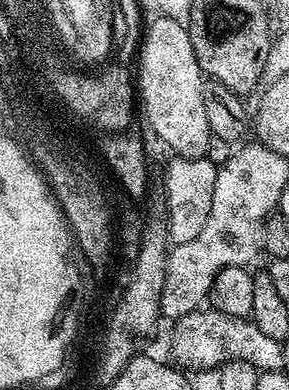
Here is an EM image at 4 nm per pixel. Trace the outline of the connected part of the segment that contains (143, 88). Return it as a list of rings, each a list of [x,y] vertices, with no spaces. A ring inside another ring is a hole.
[[[155,16],[150,25],[145,25],[136,56],[136,92],[140,97],[140,112],[146,115],[159,142],[167,144],[174,156],[200,160],[212,148],[208,118],[204,115],[204,73],[192,50],[189,27],[170,16]]]

